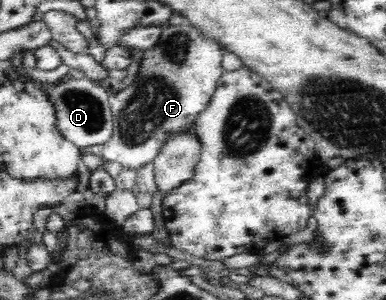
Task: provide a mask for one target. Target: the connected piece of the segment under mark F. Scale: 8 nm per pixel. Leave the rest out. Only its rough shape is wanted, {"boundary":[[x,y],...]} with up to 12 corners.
{"boundary":[[161,28],[133,84],[113,135],[80,148],[140,171],[188,133],[224,73],[222,48]]}

